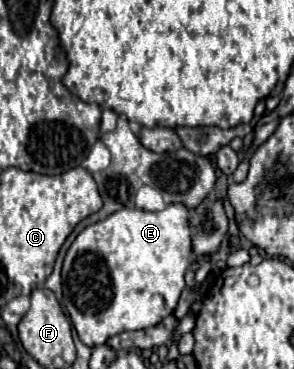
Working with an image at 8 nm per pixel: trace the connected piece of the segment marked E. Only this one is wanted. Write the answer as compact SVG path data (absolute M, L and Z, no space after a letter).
M172 203L158 213L142 211L136 206L124 207L112 213L112 217L106 217L80 231L80 235L70 245L62 265L64 307L70 313L80 341L88 347L104 345L110 337L122 331L148 329L170 315L178 305L182 289L186 287L184 273L192 261L190 237L192 231L188 225L188 209L180 203Z

